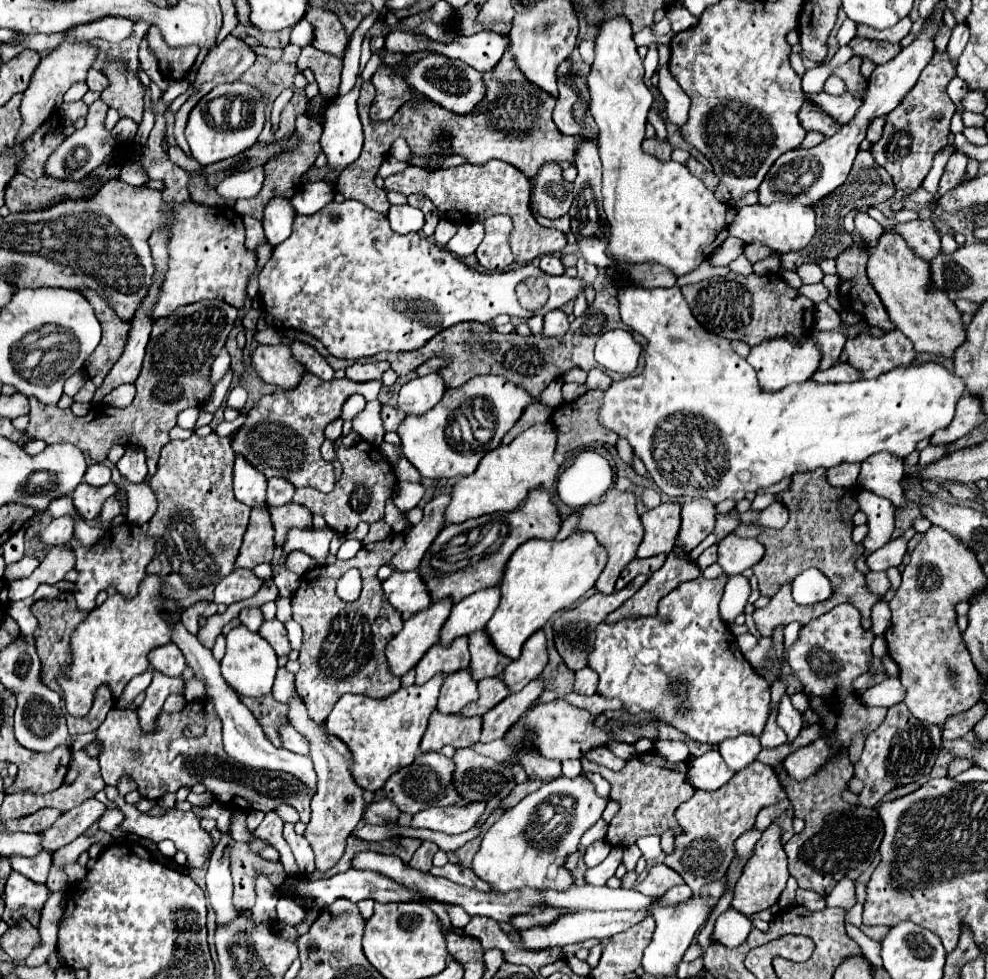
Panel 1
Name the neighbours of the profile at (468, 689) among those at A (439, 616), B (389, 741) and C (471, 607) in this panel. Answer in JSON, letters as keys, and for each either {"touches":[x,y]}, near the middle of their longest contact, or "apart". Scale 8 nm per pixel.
{"A":"apart","B":{"touches":[439,692]},"C":"apart"}

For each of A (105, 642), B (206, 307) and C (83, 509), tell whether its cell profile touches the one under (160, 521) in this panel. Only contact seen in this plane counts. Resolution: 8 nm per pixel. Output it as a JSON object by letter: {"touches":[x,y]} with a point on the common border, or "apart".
{"A":{"touches":[160,583]},"B":{"touches":[159,458]},"C":"apart"}

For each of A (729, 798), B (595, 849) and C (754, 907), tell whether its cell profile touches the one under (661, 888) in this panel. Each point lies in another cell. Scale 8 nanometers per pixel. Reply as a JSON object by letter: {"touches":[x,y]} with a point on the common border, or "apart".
{"A":{"touches":[674,870]},"B":"apart","C":"apart"}

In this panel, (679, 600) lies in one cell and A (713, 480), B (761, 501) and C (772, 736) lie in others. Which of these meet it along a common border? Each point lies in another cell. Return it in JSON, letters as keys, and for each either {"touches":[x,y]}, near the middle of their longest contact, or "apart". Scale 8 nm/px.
{"A":"apart","B":"apart","C":{"touches":[765,722]}}

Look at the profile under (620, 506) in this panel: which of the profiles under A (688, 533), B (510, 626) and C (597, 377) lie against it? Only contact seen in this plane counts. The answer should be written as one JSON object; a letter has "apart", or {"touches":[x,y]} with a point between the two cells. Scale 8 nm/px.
{"A":"apart","B":{"touches":[599,545]},"C":"apart"}

